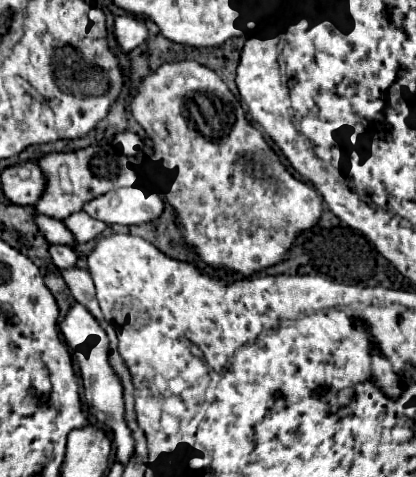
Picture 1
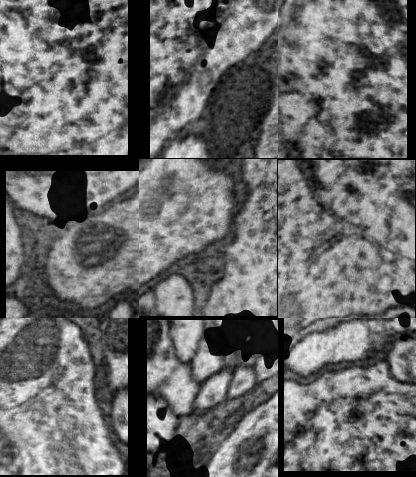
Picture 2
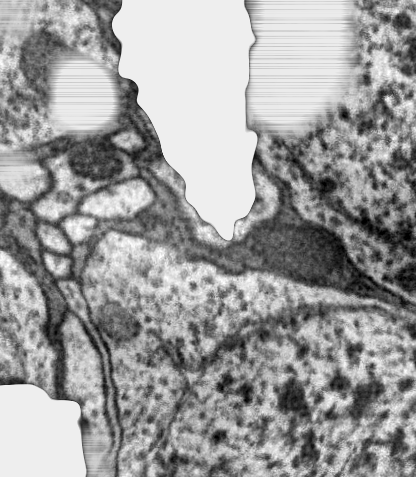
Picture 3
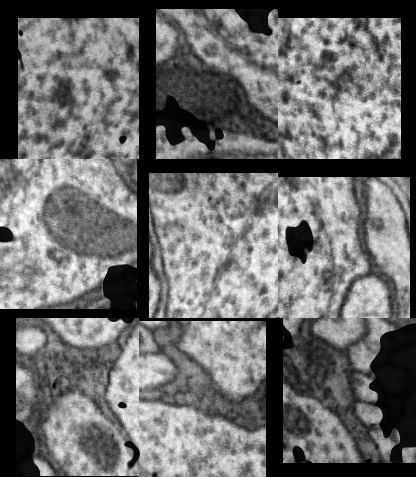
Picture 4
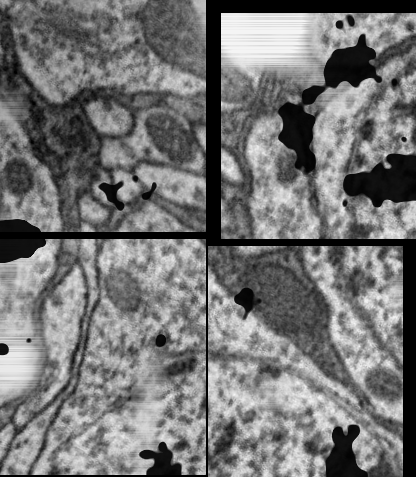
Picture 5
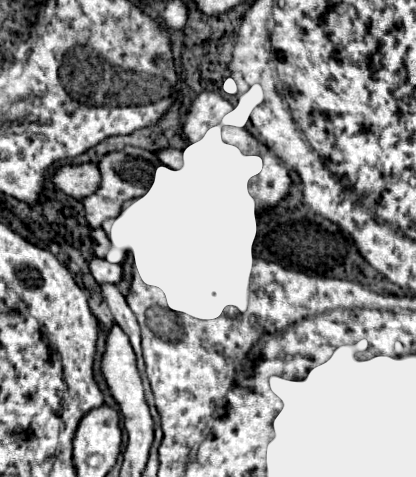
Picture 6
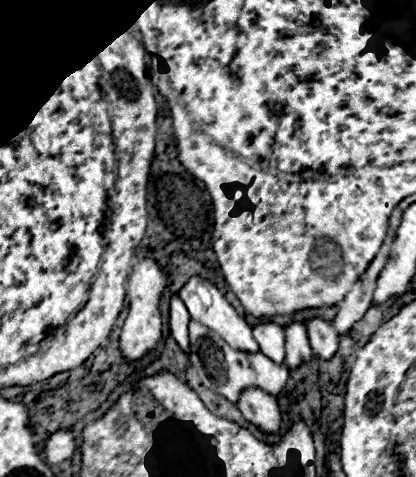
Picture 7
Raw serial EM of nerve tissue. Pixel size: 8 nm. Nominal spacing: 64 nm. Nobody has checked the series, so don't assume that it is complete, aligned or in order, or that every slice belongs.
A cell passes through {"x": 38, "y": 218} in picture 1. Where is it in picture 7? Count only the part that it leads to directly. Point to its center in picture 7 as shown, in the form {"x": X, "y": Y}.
{"x": 299, "y": 351}

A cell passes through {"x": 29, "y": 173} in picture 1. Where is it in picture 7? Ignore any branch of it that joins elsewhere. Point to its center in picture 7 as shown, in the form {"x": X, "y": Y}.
{"x": 261, "y": 409}

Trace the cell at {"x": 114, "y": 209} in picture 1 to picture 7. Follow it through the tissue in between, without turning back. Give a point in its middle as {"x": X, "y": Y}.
{"x": 207, "y": 302}

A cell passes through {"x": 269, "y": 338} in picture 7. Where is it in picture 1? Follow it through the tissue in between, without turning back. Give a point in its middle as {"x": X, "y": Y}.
{"x": 84, "y": 228}

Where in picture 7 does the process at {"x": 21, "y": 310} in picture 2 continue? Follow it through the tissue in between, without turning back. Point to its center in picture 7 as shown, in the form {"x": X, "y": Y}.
{"x": 60, "y": 447}

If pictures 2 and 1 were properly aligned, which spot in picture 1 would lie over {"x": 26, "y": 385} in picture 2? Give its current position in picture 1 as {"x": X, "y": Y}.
{"x": 43, "y": 76}

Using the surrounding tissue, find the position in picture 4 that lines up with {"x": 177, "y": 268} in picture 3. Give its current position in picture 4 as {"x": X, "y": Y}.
{"x": 191, "y": 428}

